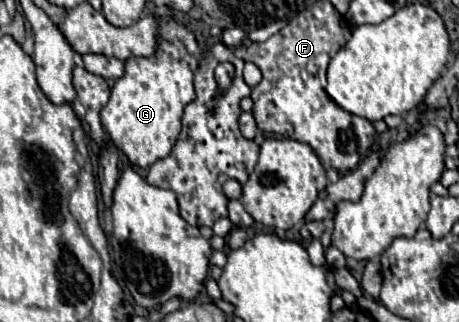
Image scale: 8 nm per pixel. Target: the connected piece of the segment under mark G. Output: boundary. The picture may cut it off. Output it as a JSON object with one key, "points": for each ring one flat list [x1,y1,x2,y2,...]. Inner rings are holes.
{"points":[[159,17,157,21,159,21,159,29,157,29,159,45,157,45,155,55,153,57,131,57,125,61,125,75,115,81,109,103,99,113,101,125,103,125,105,133,109,135,109,139,113,141,113,145,117,149,121,149,135,167,141,167,141,169,151,167,155,161,159,161,171,153,171,149,179,137,179,131,181,131,183,109,195,97,193,73,203,55,191,29,187,29,185,25,179,25,173,17]]}

